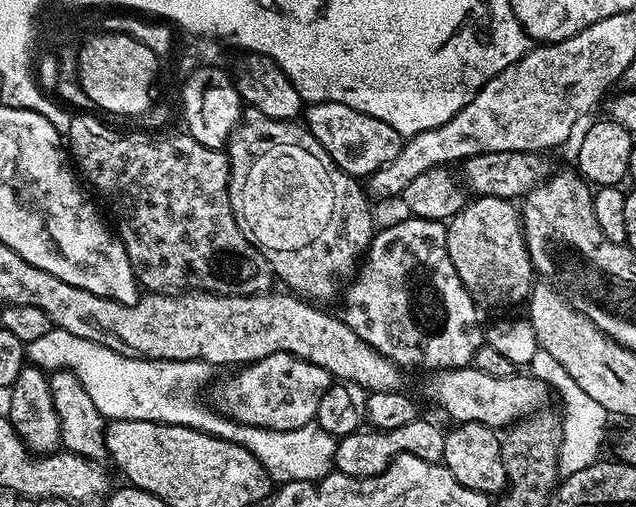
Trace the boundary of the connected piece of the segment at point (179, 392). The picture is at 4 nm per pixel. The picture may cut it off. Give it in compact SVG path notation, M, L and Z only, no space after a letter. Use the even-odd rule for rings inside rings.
M55 326L27 344L26 360L49 374L60 369L72 371L90 394L94 406L98 406L108 420L156 420L159 424L181 424L241 444L250 450L250 454L254 454L273 481L280 484L289 484L292 480L318 481L335 469L338 459L338 440L335 436L327 434L324 444L316 448L316 460L324 460L324 464L308 464L304 444L300 444L300 428L293 432L255 428L231 420L229 416L217 412L215 407L208 405L207 408L200 401L200 391L208 379L213 379L214 368L205 360L145 360L138 356L125 356L123 352L78 338L78 334L70 334L70 330Z

